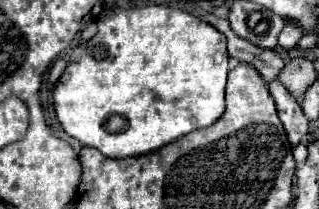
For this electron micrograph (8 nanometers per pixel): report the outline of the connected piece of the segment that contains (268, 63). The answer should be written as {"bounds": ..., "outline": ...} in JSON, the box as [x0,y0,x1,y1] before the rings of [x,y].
{"bounds":[212,16,284,82],"outline":[[[212,16],[212,24],[228,38],[228,54],[230,56],[238,58],[240,62],[254,66],[266,82],[272,82],[280,74],[280,70],[284,68],[284,60],[276,50],[260,48],[260,46],[250,44],[248,40],[242,40],[240,36],[236,36],[232,32],[226,18],[214,18]]]}

